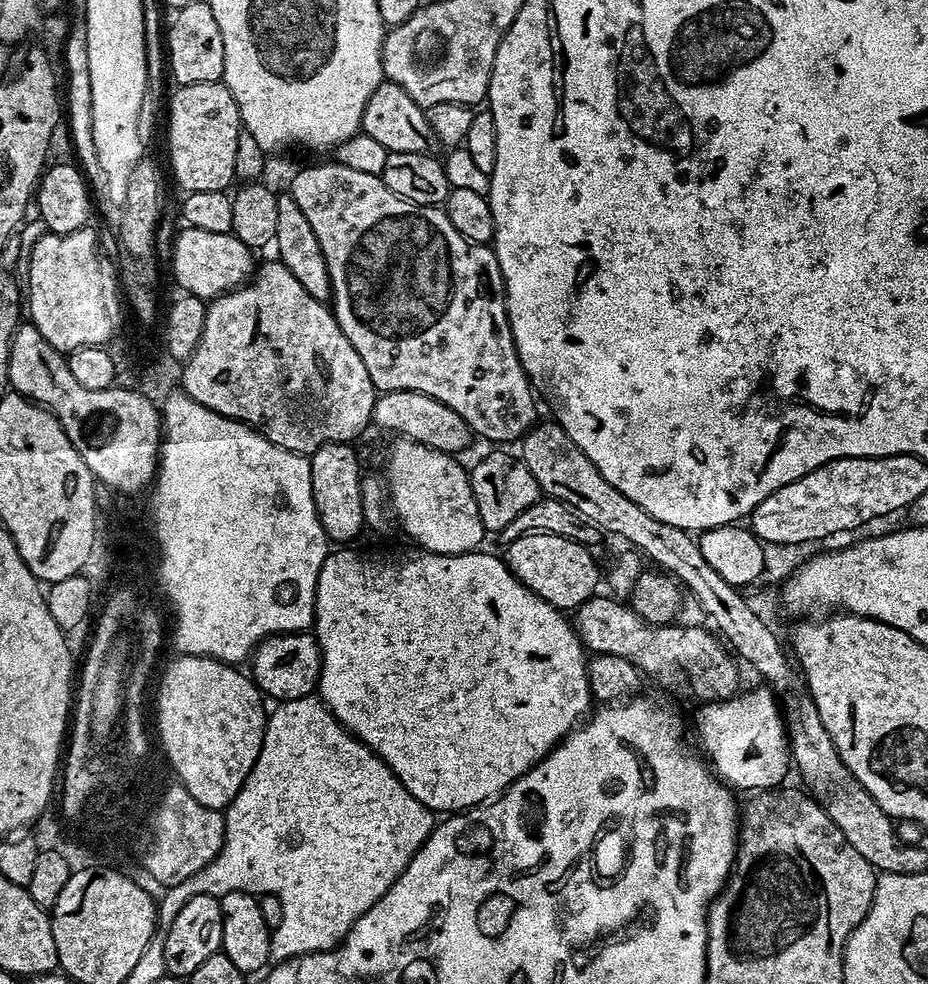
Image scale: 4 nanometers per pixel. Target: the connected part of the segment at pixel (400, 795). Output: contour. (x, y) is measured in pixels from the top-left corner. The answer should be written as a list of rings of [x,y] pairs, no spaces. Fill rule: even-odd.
[[[313,694],[285,700],[277,703],[275,707],[273,712],[271,709],[264,725],[262,750],[242,786],[242,790],[238,790],[238,794],[228,804],[228,807],[223,809],[224,841],[222,850],[216,855],[214,862],[207,864],[198,874],[186,878],[186,882],[178,882],[173,888],[169,888],[163,893],[164,897],[159,897],[158,924],[161,929],[166,930],[172,925],[174,918],[178,918],[178,910],[182,910],[182,906],[195,896],[216,896],[219,892],[274,895],[278,898],[278,902],[282,902],[282,914],[284,915],[282,922],[278,922],[278,926],[271,929],[270,961],[273,965],[278,965],[283,960],[298,958],[302,954],[329,952],[337,944],[343,944],[346,934],[354,926],[354,922],[358,922],[358,918],[362,918],[362,914],[366,914],[366,910],[370,910],[370,906],[374,906],[374,902],[378,902],[378,898],[382,898],[382,894],[386,894],[386,890],[390,890],[390,886],[394,886],[396,879],[406,870],[410,858],[414,858],[416,851],[426,842],[426,838],[432,833],[438,820],[432,809],[426,807],[422,802],[418,802],[418,798],[414,798],[408,793],[406,786],[402,786],[402,782],[396,777],[394,770],[390,770],[390,766],[386,766],[386,762],[382,762],[382,758],[374,755],[362,741],[356,739],[352,733],[347,732],[339,724],[319,695]]]

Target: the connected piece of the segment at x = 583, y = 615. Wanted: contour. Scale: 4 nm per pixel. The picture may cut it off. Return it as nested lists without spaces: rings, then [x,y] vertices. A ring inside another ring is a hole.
[[[611,594],[591,596],[576,607],[574,631],[589,653],[597,656],[614,654],[618,658],[626,658],[647,679],[649,676],[666,688],[689,692],[697,696],[697,701],[729,700],[737,695],[741,687],[737,661],[715,631],[712,633],[704,628],[683,628],[680,622],[651,624],[638,618],[638,614],[634,614],[623,599]]]

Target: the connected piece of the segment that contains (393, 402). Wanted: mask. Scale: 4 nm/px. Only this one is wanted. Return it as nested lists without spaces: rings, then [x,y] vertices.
[[[398,390],[377,395],[372,411],[372,424],[384,432],[396,432],[392,434],[449,454],[461,454],[474,441],[471,426],[464,421],[462,414],[458,414],[458,410],[450,410],[450,406],[438,402],[438,398],[430,398],[430,394],[418,394],[414,390]]]

